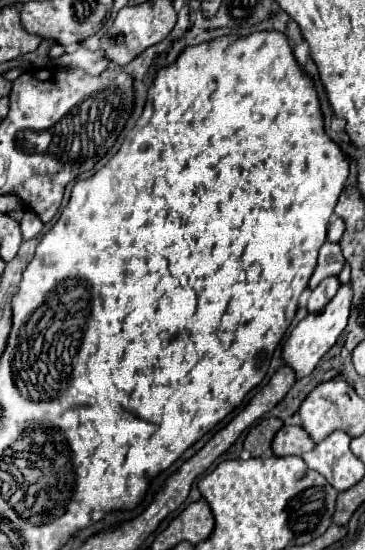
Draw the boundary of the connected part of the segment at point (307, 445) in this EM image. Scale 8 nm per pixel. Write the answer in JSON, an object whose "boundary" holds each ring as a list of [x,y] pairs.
{"boundary":[[[284,425],[272,441],[272,451],[274,455],[304,455],[312,451],[314,445],[302,425]]]}

